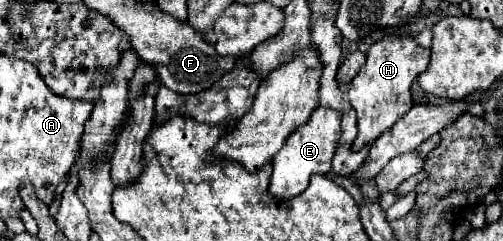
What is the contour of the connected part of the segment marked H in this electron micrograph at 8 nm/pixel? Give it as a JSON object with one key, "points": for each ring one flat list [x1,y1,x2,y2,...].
{"points":[[384,37,368,49,364,69,360,69,360,73,352,79,348,89,348,101,358,113,358,137,354,139,352,151,376,141,384,129,390,129,400,117,404,117,404,113,408,113,408,109,412,109,414,101,410,87,414,79,428,67,428,61,430,49,418,47,412,37]]}

